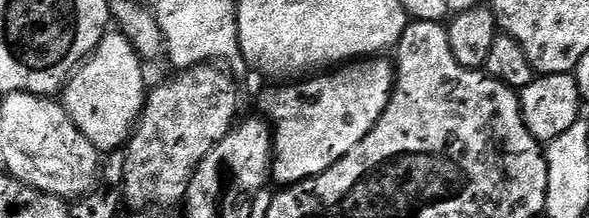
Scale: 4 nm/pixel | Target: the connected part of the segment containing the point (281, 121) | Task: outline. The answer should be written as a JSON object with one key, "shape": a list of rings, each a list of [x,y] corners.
{"shape":[[[374,55],[369,59],[355,59],[321,75],[275,84],[278,85],[275,89],[266,89],[259,95],[257,112],[265,118],[272,130],[272,177],[279,181],[279,186],[297,185],[300,181],[320,175],[344,155],[348,155],[348,151],[352,151],[352,147],[356,147],[356,143],[360,143],[360,139],[372,131],[386,110],[390,92],[394,89],[396,69],[384,58],[382,55]]]}

